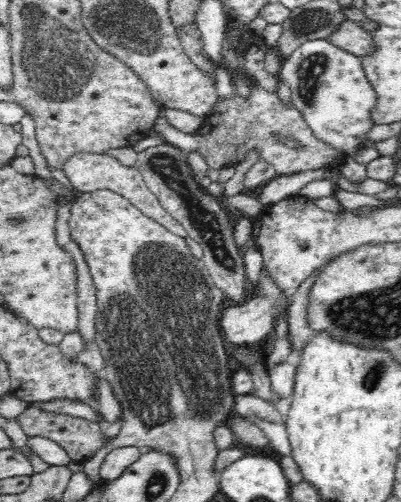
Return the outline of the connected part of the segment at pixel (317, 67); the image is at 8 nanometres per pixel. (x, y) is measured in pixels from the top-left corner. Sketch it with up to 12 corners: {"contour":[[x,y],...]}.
{"contour":[[306,41],[281,64],[313,133],[351,156],[374,123],[359,56]]}

